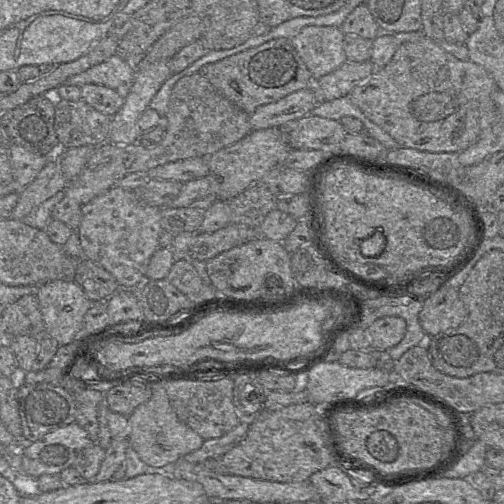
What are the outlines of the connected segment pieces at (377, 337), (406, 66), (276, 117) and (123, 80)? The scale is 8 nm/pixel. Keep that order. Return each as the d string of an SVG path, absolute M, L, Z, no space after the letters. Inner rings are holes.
M386 316L376 319L367 329L371 348L389 350L404 337L406 322L397 316Z
M424 36L400 44L394 56L382 68L348 95L364 115L389 134L400 147L433 153L459 153L473 145L493 123L496 105L493 93L497 90L490 73L482 66L459 60L446 52L438 42Z
M307 87L257 107L249 115L249 122L252 130L279 127L310 114L316 105L316 93L312 87Z
M113 55L88 70L71 76L65 83L75 86L97 84L115 90L125 98L135 79L135 67L118 55Z

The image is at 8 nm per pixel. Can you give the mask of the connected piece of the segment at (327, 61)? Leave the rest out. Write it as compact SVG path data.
M305 26L291 41L294 49L311 72L314 80L331 73L347 61L343 48L344 32L335 26Z

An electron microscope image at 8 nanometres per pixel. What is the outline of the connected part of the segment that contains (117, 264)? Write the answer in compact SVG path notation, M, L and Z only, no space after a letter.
M112 187L82 208L78 235L83 257L107 270L120 288L135 288L146 276L150 258L157 249L161 217L161 208L144 203L133 190Z

